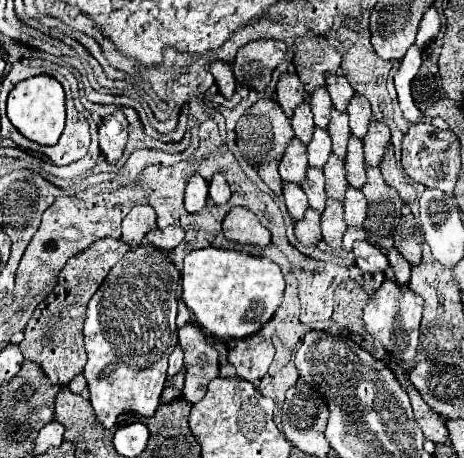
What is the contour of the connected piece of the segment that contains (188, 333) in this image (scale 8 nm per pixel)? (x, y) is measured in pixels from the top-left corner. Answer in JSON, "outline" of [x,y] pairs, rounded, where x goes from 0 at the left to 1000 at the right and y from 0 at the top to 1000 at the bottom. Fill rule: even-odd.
{"outline":[[[409,703],[384,716],[384,738],[397,760],[401,799],[397,869],[422,882],[440,869],[448,834],[470,821],[470,769],[453,747],[444,747],[444,729]]]}

